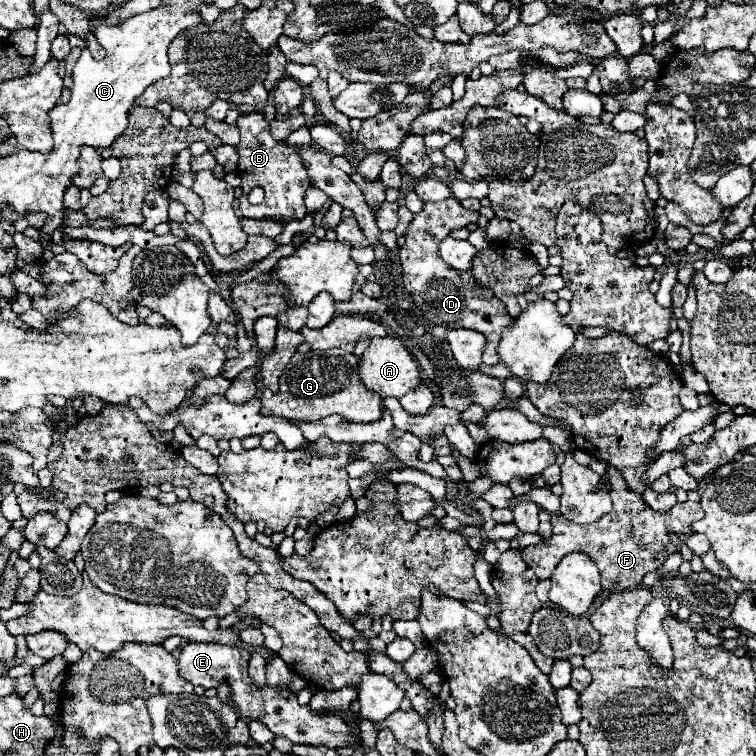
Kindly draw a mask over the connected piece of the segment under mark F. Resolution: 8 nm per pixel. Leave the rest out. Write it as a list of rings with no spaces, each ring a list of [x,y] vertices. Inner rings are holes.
[[[613,466],[607,468],[605,480],[611,484],[611,500],[613,510],[599,518],[593,524],[575,524],[561,514],[551,516],[553,534],[549,540],[543,540],[535,546],[527,546],[521,550],[523,560],[527,566],[537,574],[539,580],[545,580],[553,574],[553,568],[561,562],[561,558],[569,552],[585,552],[599,568],[601,572],[601,586],[603,590],[625,590],[625,588],[637,588],[643,582],[643,576],[657,570],[669,554],[673,554],[677,548],[671,540],[671,532],[685,542],[693,534],[691,524],[695,520],[703,518],[703,510],[699,504],[699,492],[689,492],[687,502],[677,502],[667,512],[653,510],[639,494],[627,488],[621,472]]]

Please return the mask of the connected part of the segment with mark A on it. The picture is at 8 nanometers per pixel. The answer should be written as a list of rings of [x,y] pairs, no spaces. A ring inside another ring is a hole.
[[[393,336],[371,340],[369,348],[365,350],[365,354],[359,362],[359,376],[361,376],[361,382],[369,390],[377,392],[381,398],[387,398],[387,396],[401,398],[409,390],[415,390],[415,388],[419,388],[419,384],[423,384],[419,366],[415,364],[413,356],[407,352],[407,348],[401,344],[401,340],[397,340]]]

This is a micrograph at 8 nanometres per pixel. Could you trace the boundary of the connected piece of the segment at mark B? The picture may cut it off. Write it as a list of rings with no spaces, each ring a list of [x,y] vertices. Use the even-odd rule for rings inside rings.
[[[261,112],[243,114],[237,120],[237,128],[241,132],[241,142],[237,146],[239,152],[239,168],[237,174],[241,178],[241,214],[245,218],[283,218],[283,220],[301,220],[307,214],[304,195],[310,186],[310,178],[303,168],[301,158],[297,156],[295,146],[285,146],[277,142],[269,134],[269,124],[265,122]],[[261,186],[265,190],[265,200],[257,206],[249,204],[247,194],[251,188]]]

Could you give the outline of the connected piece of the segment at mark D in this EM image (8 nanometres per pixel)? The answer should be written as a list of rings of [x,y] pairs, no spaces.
[[[455,198],[443,202],[427,202],[419,214],[415,214],[413,222],[405,232],[405,244],[399,248],[403,286],[407,294],[413,298],[417,308],[433,322],[445,328],[469,328],[477,330],[487,338],[487,346],[483,352],[483,362],[493,366],[499,362],[497,346],[501,340],[503,328],[507,328],[513,318],[507,314],[507,308],[501,300],[497,300],[487,288],[477,288],[471,282],[469,272],[459,272],[449,268],[439,258],[441,240],[453,230],[463,228],[471,222],[477,222],[479,212],[467,210]]]

